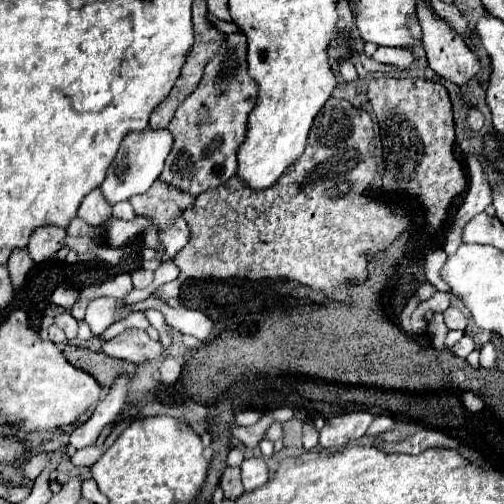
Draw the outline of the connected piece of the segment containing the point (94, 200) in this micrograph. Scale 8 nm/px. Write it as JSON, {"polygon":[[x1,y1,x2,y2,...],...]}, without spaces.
{"polygon":[[98,188,92,190,92,192,82,200,80,210,78,210,78,216,80,216,84,222,92,224,92,226,100,226,110,214,112,214,112,208,110,208,110,204,106,204,106,200,104,200,104,196,102,196,102,192,100,192]]}

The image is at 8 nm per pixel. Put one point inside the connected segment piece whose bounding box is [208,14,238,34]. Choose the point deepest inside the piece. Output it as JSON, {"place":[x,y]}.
{"place":[225,27]}

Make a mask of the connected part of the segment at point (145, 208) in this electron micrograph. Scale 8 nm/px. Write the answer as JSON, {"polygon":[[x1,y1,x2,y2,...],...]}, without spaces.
{"polygon":[[154,182,148,192,132,196,130,204,138,216,150,218,158,228,168,228,186,208,194,204,194,200,196,198,186,192,178,192,162,182]]}

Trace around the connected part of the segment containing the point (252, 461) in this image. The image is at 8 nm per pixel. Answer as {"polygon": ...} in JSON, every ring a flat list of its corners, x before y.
{"polygon":[[246,458,242,462,242,484,244,490,256,490,268,482,268,466,262,458]]}

